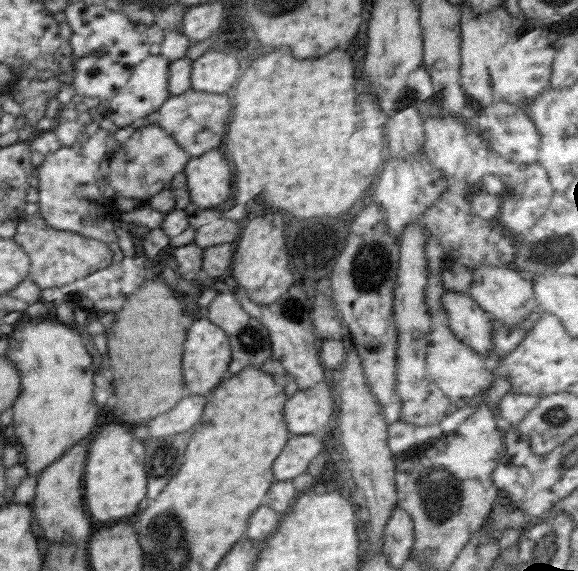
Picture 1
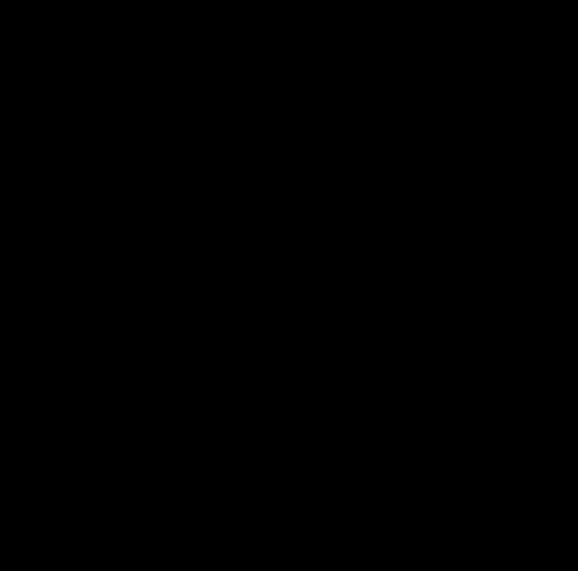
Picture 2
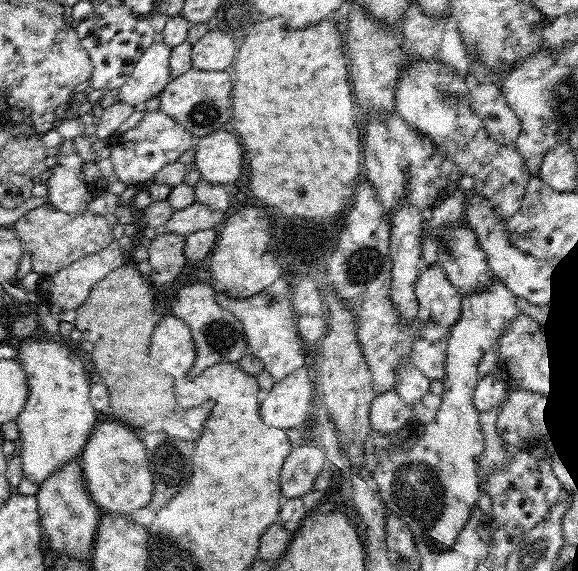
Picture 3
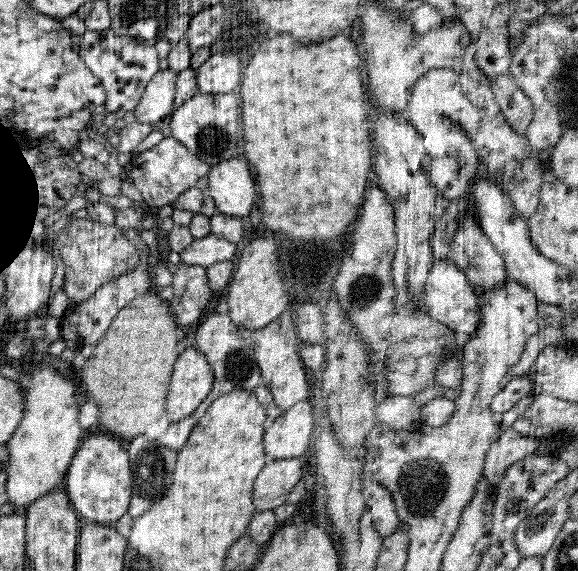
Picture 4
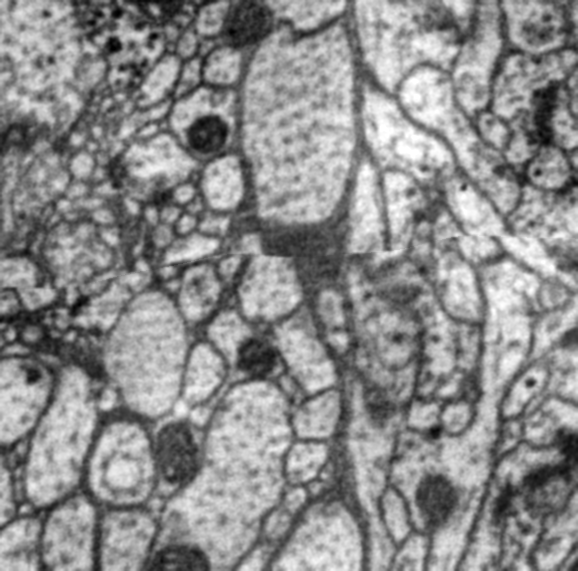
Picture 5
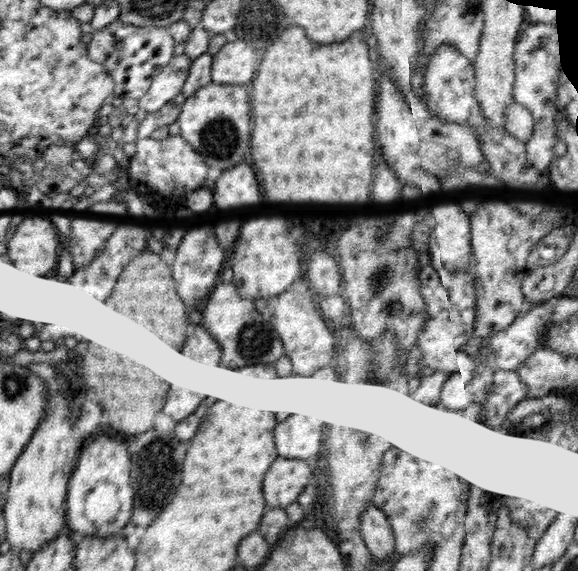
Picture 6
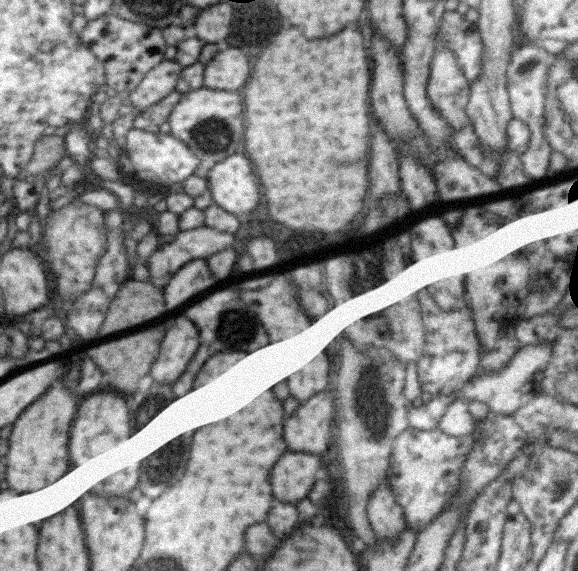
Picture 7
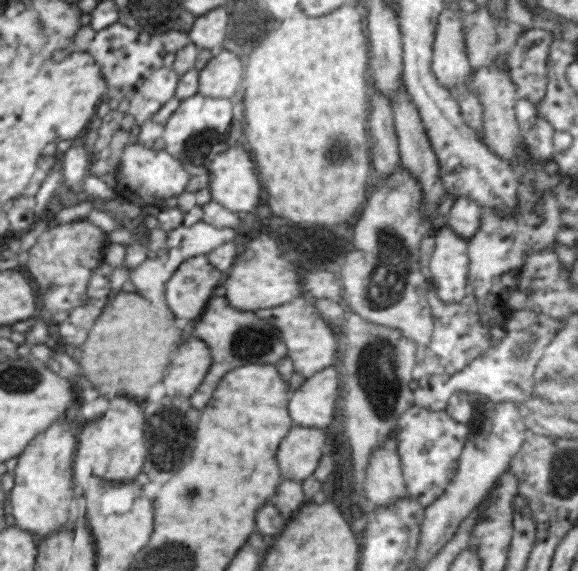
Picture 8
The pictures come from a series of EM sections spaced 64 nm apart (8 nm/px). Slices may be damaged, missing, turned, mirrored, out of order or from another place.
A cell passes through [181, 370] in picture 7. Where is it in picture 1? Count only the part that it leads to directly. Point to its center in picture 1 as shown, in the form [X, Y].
[208, 355]

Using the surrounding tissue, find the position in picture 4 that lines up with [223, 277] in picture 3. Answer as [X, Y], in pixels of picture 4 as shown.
[238, 306]

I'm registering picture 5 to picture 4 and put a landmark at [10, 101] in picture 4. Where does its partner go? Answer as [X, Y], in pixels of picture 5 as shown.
[7, 74]

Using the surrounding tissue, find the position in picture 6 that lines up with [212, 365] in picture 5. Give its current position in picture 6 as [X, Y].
[207, 349]

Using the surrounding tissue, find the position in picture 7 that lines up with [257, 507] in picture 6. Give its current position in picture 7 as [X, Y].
[263, 498]

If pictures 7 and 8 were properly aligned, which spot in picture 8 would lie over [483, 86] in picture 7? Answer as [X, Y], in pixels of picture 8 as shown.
[484, 66]

